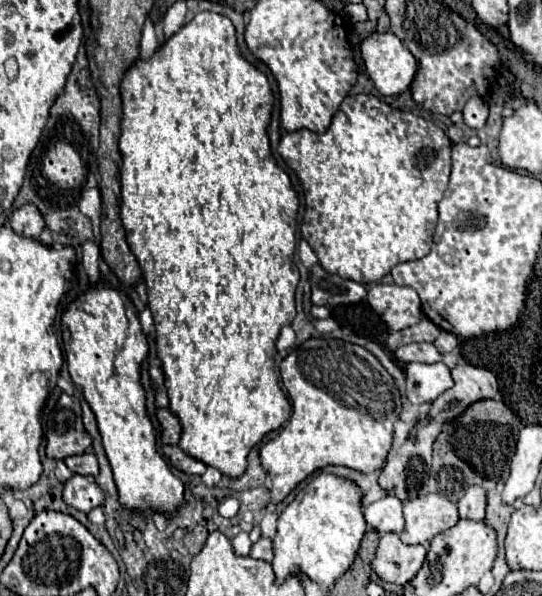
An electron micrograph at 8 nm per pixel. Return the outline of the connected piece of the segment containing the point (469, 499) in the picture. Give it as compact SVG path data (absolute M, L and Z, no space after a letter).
M469 486L463 494L463 498L457 502L459 508L459 518L469 518L469 520L483 520L485 518L485 490L481 486Z

